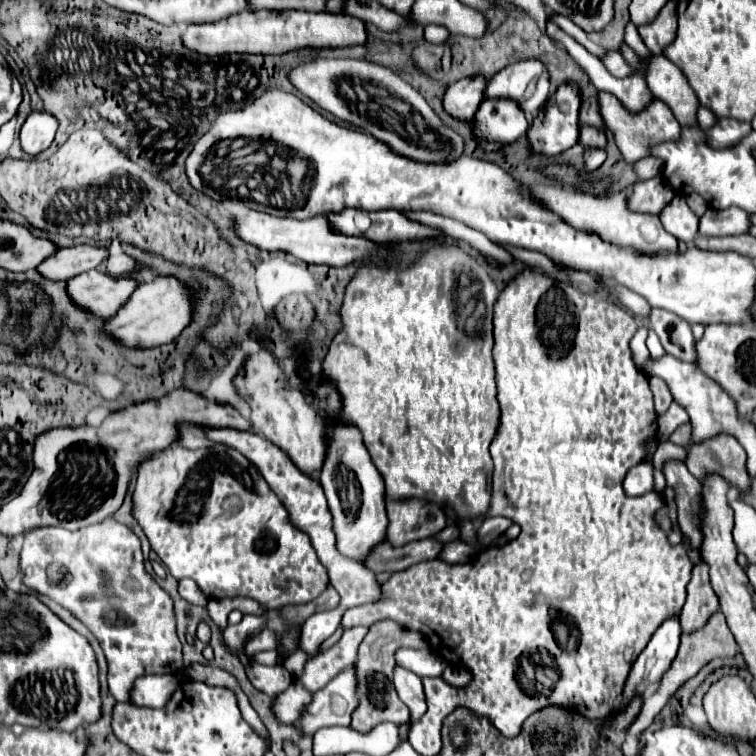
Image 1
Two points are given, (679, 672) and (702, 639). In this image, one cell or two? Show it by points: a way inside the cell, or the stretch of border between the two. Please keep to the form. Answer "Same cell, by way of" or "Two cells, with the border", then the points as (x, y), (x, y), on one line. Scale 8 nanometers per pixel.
Same cell, by way of (694, 657)

